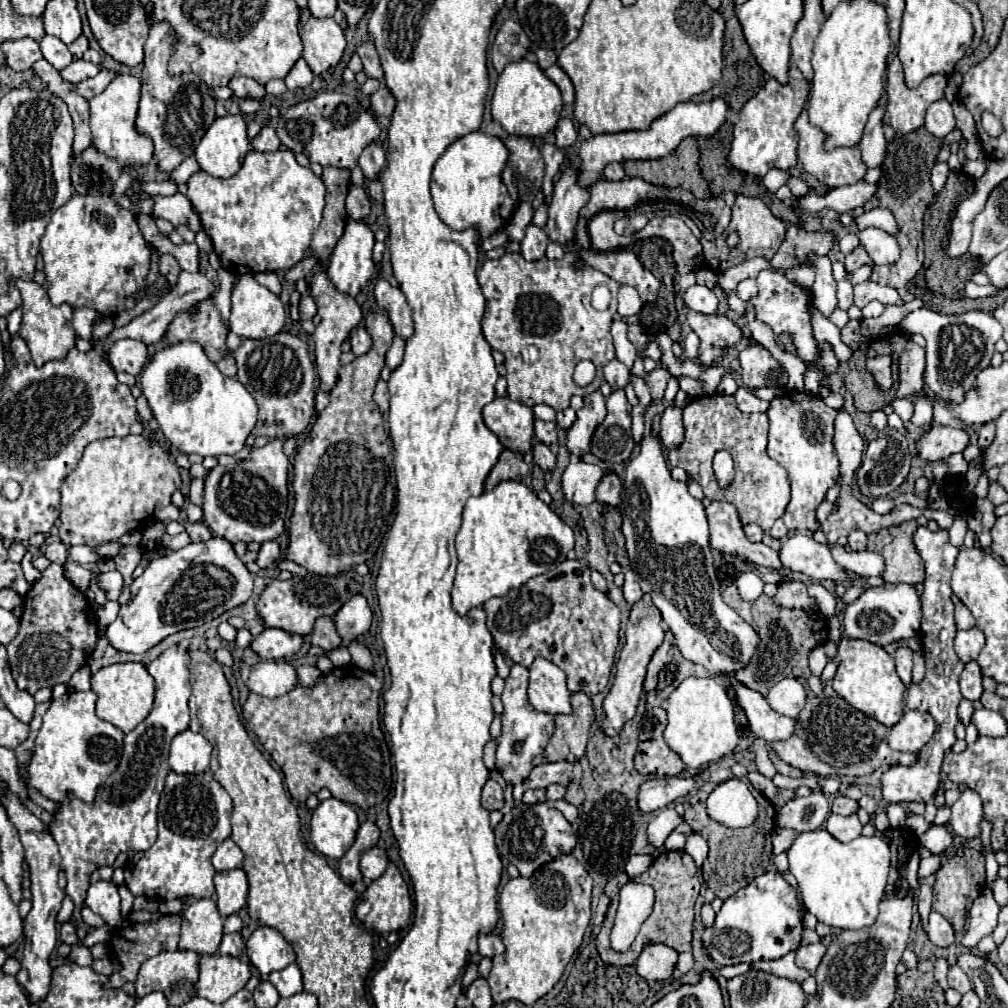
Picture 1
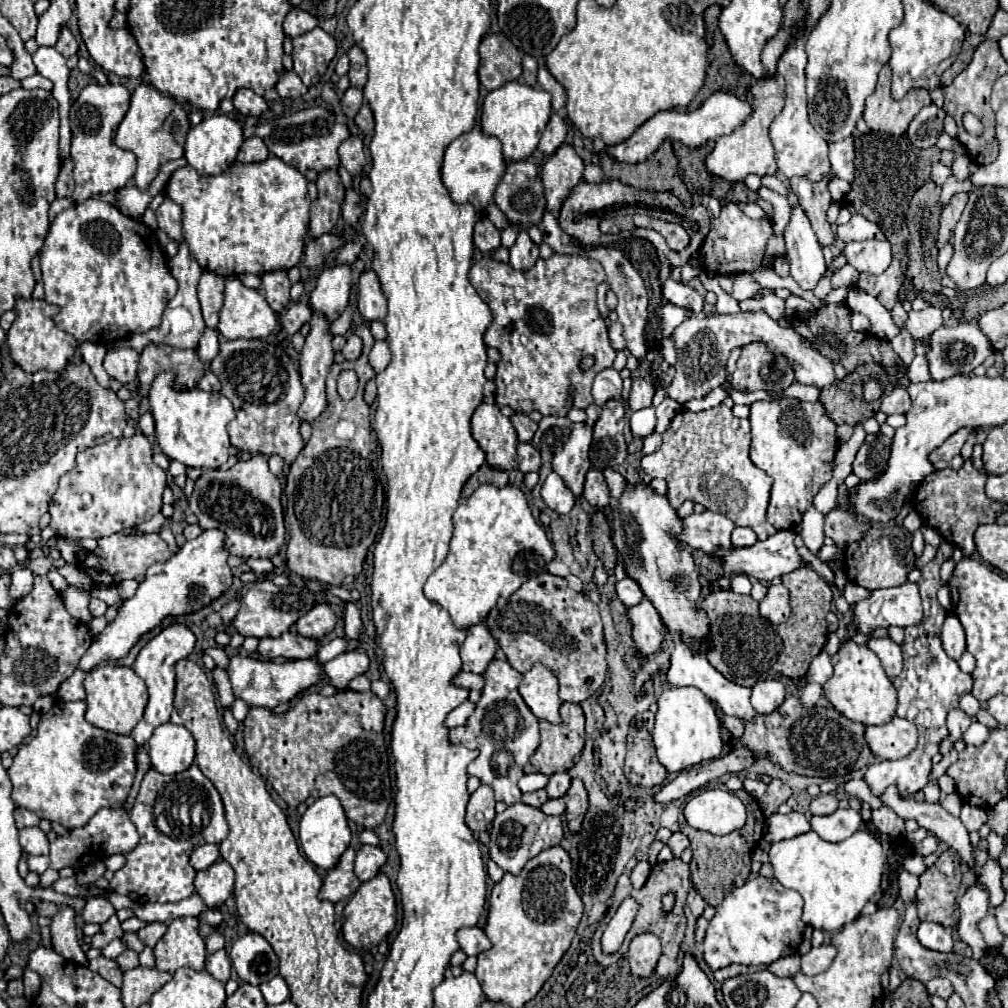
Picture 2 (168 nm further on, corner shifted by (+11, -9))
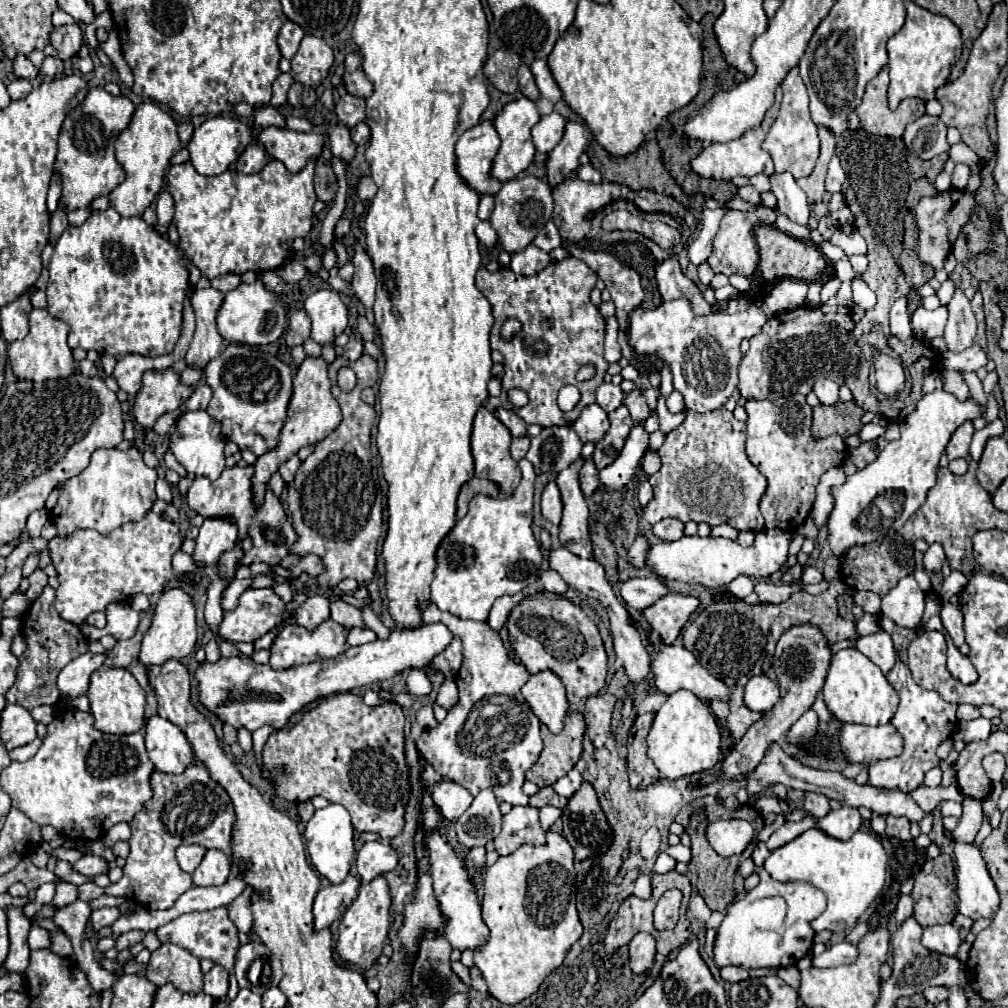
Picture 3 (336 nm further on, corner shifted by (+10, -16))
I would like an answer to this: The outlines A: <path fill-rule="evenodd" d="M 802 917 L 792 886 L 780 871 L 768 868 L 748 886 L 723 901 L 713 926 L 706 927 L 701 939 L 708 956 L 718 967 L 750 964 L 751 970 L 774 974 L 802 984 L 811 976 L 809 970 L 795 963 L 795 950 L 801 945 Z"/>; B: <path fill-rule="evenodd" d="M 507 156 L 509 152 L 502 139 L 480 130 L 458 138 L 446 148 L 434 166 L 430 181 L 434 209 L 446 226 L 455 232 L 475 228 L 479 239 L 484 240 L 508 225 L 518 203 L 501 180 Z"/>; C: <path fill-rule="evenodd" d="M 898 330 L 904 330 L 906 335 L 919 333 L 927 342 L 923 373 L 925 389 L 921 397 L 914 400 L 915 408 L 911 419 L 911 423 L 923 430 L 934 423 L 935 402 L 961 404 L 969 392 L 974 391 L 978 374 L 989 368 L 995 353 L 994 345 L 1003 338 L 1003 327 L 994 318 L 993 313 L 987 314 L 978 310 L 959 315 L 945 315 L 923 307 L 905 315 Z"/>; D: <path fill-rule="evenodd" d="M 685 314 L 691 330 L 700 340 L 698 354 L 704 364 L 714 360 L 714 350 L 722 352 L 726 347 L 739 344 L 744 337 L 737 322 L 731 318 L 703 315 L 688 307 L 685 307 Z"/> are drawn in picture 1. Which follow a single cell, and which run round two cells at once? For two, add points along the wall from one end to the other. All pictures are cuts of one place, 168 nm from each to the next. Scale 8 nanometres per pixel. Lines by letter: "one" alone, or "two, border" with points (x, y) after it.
A: two, border (794, 952), (790, 951), (776, 959), (754, 961), (750, 965)
B: one
C: one
D: one

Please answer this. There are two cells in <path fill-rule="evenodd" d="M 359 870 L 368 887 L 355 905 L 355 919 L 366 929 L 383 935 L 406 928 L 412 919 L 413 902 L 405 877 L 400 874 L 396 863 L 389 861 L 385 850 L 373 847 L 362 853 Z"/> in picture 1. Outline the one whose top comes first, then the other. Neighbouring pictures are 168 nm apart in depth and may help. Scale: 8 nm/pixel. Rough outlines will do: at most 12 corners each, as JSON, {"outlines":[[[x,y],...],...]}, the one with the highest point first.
{"outlines":[[[365,850],[359,870],[366,882],[377,880],[389,864],[385,850]],[[389,861],[368,882],[355,919],[385,935],[406,928],[413,902],[405,877]]]}

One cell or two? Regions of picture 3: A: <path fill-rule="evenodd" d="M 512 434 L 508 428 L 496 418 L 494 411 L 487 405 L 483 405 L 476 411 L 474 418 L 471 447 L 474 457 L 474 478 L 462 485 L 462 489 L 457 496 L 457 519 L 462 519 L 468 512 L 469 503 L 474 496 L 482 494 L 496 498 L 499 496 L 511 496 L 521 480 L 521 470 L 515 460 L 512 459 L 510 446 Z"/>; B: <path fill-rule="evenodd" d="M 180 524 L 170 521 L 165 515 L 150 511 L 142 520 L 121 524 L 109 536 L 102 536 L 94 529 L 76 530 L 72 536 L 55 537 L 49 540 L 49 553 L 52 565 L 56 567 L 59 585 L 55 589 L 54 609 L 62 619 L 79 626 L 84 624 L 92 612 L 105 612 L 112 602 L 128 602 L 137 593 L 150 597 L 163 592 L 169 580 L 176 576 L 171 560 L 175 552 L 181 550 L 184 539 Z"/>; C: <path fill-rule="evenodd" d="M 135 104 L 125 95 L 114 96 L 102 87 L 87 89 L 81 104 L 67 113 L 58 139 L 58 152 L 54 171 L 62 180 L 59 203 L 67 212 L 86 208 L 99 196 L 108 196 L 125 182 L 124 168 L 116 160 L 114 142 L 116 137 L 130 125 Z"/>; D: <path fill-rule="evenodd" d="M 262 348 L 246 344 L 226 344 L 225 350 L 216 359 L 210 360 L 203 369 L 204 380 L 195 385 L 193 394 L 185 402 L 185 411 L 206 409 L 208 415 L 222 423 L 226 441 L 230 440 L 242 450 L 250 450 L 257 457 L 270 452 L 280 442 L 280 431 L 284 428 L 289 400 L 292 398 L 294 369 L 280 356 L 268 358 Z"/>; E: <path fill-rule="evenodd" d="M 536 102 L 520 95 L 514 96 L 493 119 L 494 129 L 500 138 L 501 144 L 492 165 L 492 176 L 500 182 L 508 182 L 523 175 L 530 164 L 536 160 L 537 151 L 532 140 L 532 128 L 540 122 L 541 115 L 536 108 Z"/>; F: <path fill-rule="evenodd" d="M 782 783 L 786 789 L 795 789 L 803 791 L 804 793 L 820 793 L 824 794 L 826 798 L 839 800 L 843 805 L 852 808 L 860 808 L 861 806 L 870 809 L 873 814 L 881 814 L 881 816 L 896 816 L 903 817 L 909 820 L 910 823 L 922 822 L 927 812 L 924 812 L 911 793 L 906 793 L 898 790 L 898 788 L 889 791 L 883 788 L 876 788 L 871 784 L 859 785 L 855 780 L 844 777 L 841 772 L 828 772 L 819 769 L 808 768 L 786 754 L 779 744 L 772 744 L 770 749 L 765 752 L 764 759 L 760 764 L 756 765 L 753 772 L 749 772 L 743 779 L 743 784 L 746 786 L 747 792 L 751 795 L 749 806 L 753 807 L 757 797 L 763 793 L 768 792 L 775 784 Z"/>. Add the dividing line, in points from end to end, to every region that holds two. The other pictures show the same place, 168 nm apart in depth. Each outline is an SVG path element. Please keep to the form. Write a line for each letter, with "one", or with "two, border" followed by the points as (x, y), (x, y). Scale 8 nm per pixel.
A: two, border (474, 477), (491, 479), (498, 486), (502, 495)
B: one
C: one
D: two, border (205, 380), (212, 394), (207, 406), (204, 408)
E: one
F: one

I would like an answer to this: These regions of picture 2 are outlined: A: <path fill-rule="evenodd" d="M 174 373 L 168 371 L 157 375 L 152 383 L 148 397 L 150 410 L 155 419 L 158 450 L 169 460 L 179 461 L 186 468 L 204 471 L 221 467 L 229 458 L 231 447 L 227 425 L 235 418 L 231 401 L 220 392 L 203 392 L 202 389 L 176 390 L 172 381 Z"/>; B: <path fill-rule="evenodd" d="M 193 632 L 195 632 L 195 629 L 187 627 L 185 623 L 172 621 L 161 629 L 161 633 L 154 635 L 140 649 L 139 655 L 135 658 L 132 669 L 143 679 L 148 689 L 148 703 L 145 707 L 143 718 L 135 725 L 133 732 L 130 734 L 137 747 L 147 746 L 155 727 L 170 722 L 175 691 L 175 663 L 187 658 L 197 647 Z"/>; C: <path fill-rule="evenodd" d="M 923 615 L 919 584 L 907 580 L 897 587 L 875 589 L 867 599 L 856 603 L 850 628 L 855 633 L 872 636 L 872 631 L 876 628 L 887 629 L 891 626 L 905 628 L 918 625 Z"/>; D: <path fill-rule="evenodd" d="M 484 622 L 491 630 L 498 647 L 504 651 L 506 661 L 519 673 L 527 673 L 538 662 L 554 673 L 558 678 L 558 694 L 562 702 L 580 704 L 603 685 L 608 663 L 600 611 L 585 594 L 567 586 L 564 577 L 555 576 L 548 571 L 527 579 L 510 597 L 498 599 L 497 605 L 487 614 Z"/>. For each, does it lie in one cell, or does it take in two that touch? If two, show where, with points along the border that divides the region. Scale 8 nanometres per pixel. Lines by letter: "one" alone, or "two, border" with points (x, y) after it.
A: one
B: one
C: one
D: one

